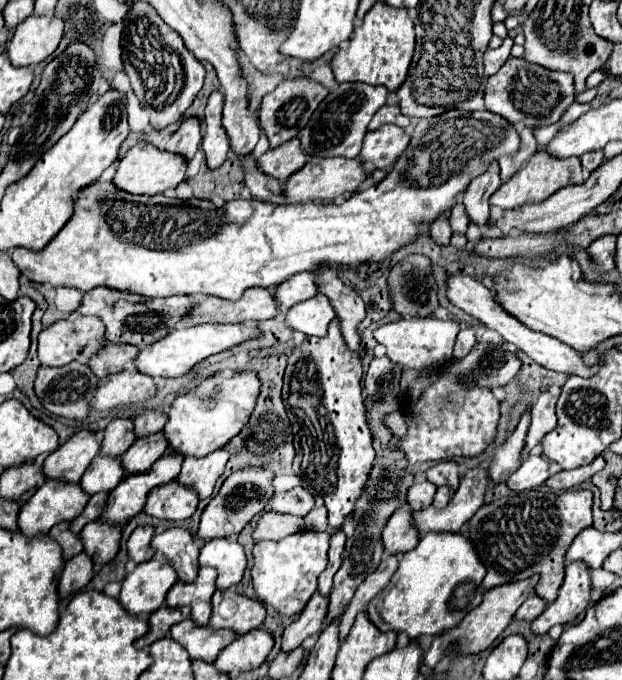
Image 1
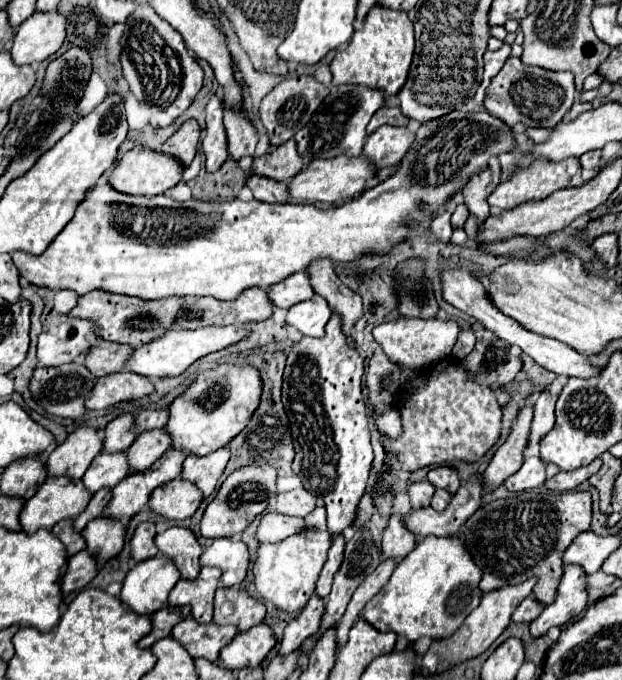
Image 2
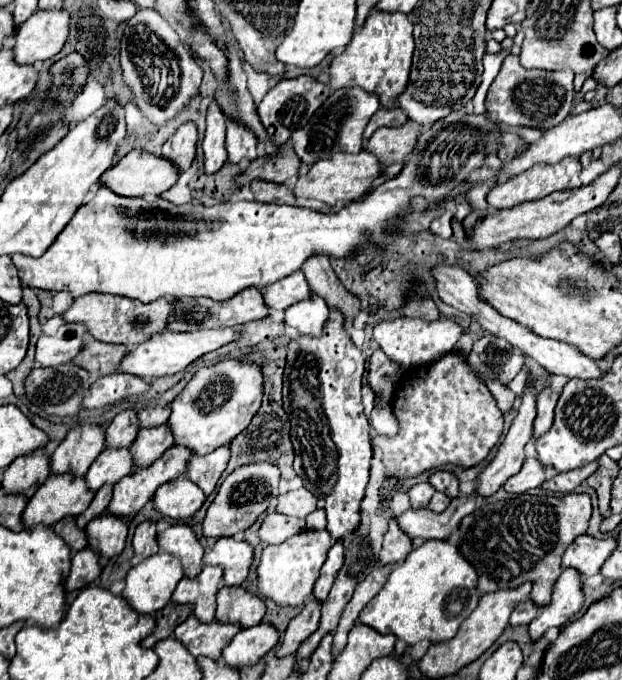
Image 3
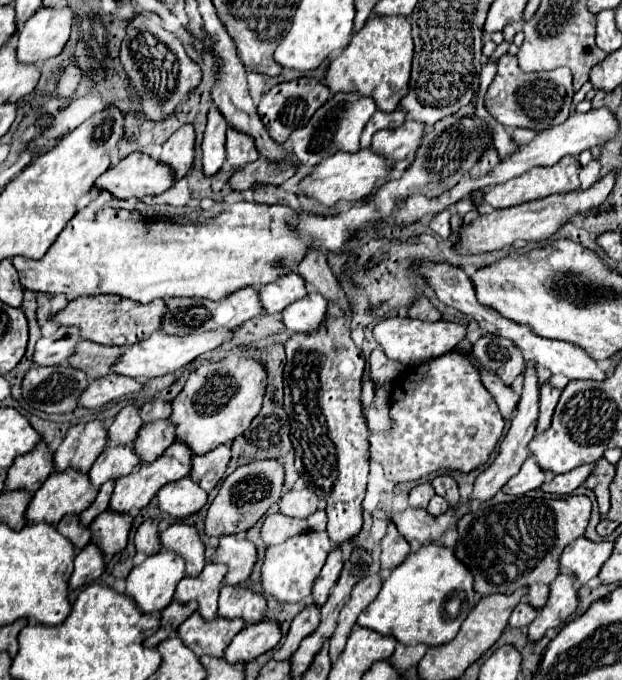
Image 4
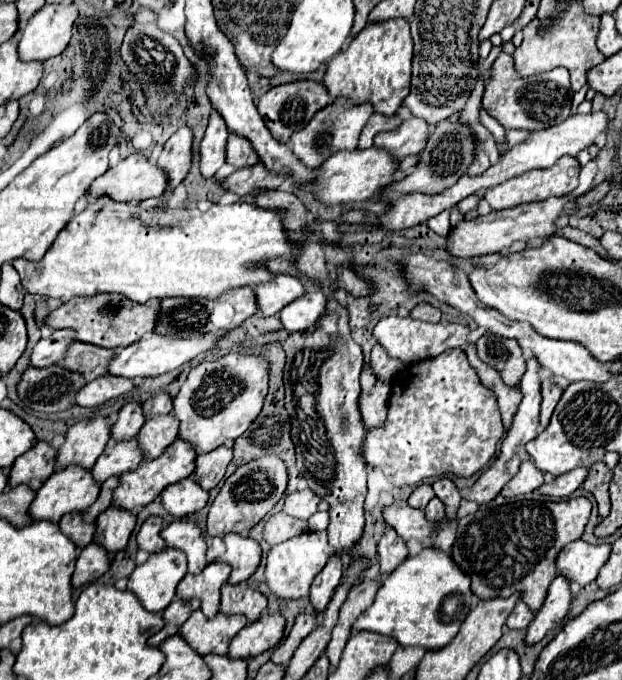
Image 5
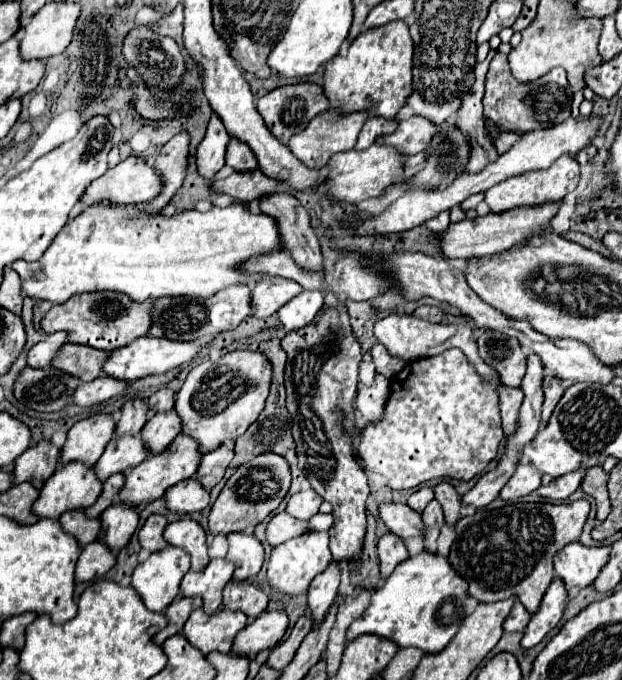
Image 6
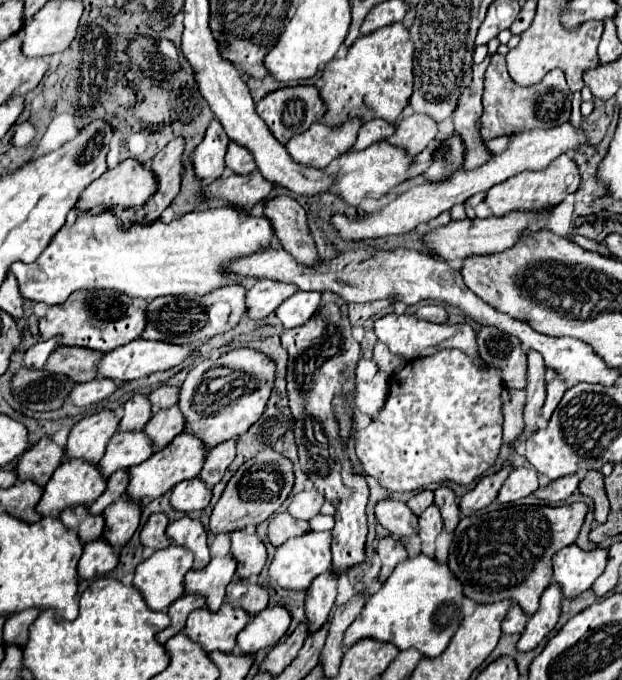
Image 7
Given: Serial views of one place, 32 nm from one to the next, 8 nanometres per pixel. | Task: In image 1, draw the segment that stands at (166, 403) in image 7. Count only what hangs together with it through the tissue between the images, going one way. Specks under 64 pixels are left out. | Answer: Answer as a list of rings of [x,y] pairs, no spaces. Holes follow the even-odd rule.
[[[146,410],[142,412],[140,416],[136,416],[134,420],[134,428],[136,428],[136,436],[146,436],[146,434],[152,434],[156,430],[162,430],[164,424],[166,424],[168,416],[162,412],[152,412],[152,410]]]

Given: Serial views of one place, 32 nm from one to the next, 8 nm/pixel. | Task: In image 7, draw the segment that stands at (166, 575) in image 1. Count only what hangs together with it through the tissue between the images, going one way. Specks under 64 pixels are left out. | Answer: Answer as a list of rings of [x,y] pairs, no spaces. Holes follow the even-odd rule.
[[[170,544],[164,550],[156,550],[150,558],[138,564],[136,576],[134,576],[134,586],[142,592],[144,600],[150,604],[152,610],[166,610],[174,600],[178,600],[184,594],[184,576],[192,568],[194,556],[188,548]]]

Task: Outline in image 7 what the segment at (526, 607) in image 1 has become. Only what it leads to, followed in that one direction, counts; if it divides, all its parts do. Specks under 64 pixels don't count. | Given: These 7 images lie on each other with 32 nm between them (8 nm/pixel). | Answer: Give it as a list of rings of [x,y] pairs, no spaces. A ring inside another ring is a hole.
[[[512,604],[512,608],[508,610],[504,622],[502,622],[502,632],[504,634],[520,634],[524,630],[524,624],[526,624],[526,616],[522,614],[520,606],[518,604]]]

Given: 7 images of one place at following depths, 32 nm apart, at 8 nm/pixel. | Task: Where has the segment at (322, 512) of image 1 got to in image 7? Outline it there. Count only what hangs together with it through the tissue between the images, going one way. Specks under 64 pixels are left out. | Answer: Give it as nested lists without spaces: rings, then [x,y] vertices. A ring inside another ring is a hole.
[[[318,514],[310,520],[310,526],[312,526],[312,530],[332,530],[334,528],[334,518]]]

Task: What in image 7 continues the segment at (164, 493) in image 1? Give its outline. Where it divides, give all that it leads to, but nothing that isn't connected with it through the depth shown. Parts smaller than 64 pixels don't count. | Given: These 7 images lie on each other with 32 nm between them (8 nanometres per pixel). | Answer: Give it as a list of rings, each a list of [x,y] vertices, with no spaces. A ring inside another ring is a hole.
[[[200,478],[184,480],[170,490],[170,504],[180,512],[204,510],[212,498],[212,488],[208,488]]]

